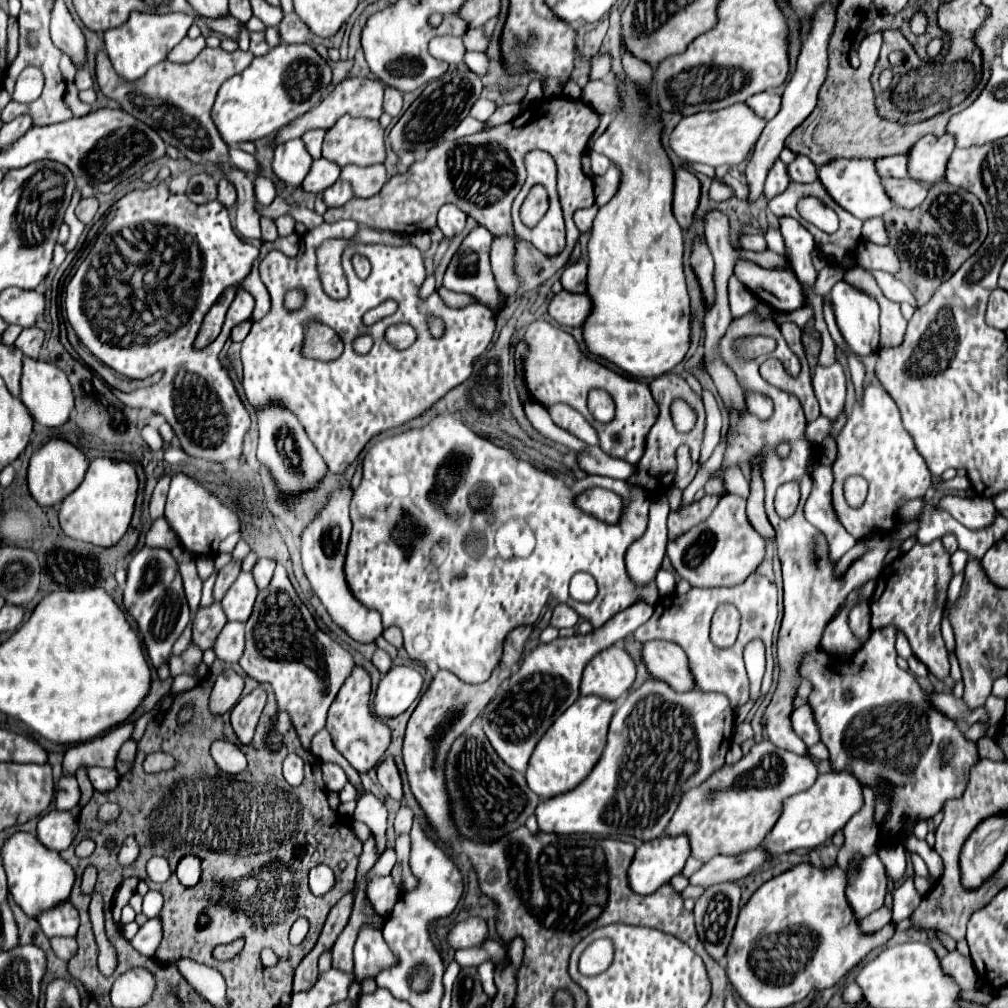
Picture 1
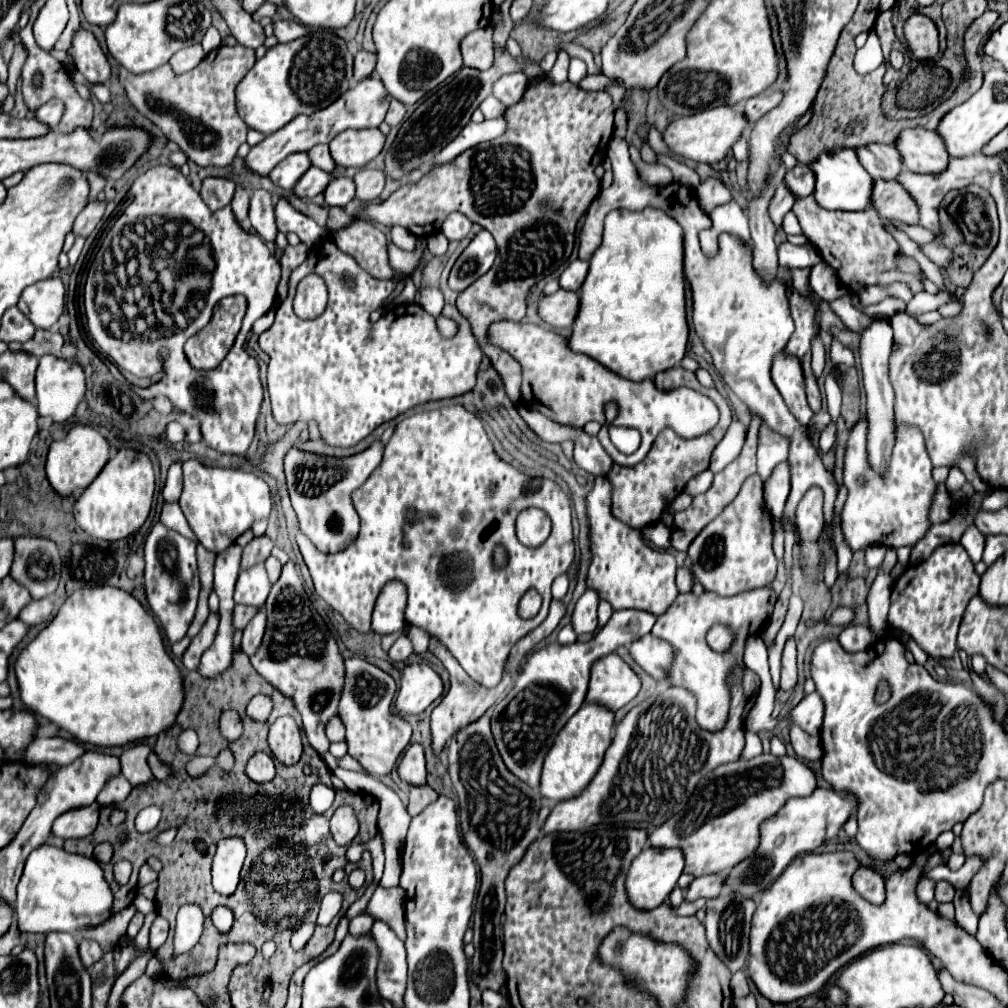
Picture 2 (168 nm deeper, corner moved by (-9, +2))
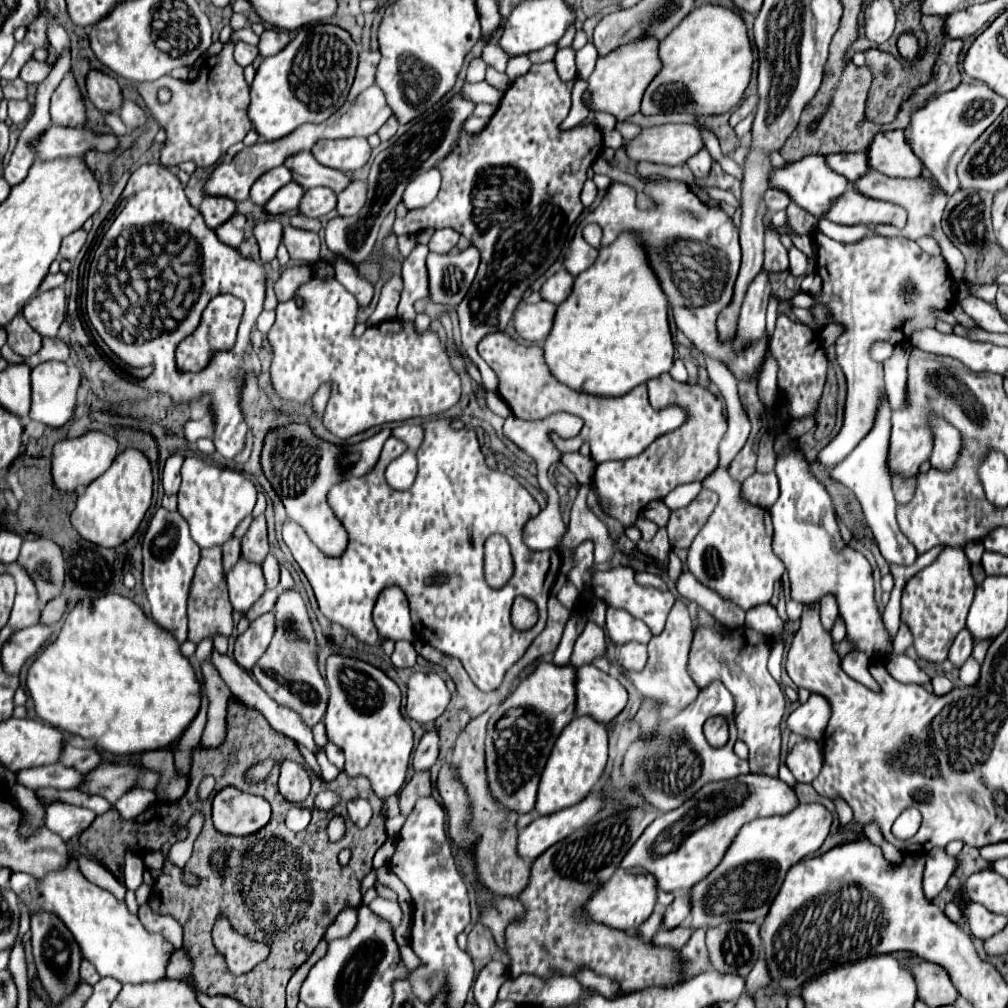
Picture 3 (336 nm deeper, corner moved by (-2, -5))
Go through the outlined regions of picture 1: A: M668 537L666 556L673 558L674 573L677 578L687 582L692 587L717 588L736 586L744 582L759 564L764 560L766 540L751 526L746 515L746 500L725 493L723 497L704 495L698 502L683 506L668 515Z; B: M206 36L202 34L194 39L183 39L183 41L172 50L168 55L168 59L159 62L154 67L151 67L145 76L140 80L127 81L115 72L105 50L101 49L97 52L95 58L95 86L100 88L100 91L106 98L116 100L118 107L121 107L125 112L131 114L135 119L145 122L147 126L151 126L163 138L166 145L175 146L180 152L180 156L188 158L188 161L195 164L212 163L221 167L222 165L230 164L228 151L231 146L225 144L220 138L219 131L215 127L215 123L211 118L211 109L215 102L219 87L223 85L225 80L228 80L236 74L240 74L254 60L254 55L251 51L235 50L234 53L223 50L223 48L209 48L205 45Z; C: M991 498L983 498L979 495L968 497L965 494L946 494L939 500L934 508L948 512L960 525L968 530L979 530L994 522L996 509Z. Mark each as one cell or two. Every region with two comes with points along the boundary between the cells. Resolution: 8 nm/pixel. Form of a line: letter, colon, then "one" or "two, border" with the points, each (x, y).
A: two, border (720, 497), (712, 512), (706, 518), (670, 540)
B: two, border (205, 45), (189, 61), (176, 62), (168, 59)
C: one

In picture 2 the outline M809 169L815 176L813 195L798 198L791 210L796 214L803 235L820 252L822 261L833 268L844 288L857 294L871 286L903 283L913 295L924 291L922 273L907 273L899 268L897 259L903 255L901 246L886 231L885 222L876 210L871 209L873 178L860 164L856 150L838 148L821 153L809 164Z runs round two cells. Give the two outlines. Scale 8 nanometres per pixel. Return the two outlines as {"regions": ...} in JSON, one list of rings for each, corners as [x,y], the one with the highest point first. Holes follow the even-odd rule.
{"regions":[[[[838,148],[818,155],[813,164],[809,164],[815,176],[813,197],[821,208],[833,211],[863,211],[871,209],[873,178],[868,175],[864,165],[860,164],[856,150]]],[[[813,195],[798,198],[791,208],[796,214],[803,235],[820,252],[822,261],[833,268],[839,282],[851,294],[871,286],[889,287],[895,283],[908,286],[913,295],[925,290],[922,273],[907,273],[899,268],[897,259],[903,255],[901,246],[885,229],[885,222],[874,209],[841,211],[821,208]]]]}

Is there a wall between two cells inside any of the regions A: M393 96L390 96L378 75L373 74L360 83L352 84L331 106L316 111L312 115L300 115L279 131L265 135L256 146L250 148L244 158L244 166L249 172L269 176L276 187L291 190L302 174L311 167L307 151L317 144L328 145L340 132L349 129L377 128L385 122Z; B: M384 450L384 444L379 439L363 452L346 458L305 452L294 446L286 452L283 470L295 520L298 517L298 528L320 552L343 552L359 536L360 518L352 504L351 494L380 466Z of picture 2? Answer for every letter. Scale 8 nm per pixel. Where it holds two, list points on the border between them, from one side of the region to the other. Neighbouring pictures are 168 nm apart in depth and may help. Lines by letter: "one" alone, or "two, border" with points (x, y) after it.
A: two, border (306, 153), (300, 151), (288, 155), (269, 175)
B: one

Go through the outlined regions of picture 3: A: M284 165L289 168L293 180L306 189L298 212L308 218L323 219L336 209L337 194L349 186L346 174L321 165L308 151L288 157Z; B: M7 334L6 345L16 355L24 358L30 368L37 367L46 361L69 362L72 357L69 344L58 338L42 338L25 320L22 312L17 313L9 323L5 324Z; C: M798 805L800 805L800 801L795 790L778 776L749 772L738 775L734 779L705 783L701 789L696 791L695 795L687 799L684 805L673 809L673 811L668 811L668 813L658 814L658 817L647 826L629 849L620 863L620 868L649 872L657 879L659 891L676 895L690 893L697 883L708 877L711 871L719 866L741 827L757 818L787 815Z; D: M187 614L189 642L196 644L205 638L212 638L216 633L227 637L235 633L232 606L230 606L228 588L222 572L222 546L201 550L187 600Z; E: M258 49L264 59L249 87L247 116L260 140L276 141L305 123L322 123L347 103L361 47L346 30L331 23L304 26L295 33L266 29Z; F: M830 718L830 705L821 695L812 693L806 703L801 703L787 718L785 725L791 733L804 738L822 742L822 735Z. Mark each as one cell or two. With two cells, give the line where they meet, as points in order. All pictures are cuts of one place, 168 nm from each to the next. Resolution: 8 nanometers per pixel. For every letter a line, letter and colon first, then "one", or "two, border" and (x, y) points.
A: two, border (306, 190), (312, 186), (322, 185), (327, 186), (336, 194)
B: two, border (42, 338), (40, 347), (34, 353), (23, 357)
C: one
D: one
E: two, border (294, 33), (283, 48), (275, 54), (264, 58)
F: one

